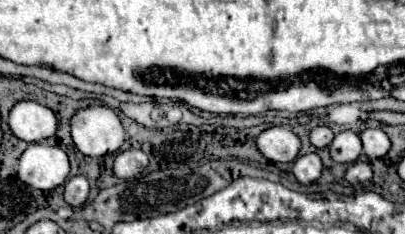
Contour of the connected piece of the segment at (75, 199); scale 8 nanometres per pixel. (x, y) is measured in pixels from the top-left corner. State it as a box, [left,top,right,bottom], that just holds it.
[65,175,89,207]

